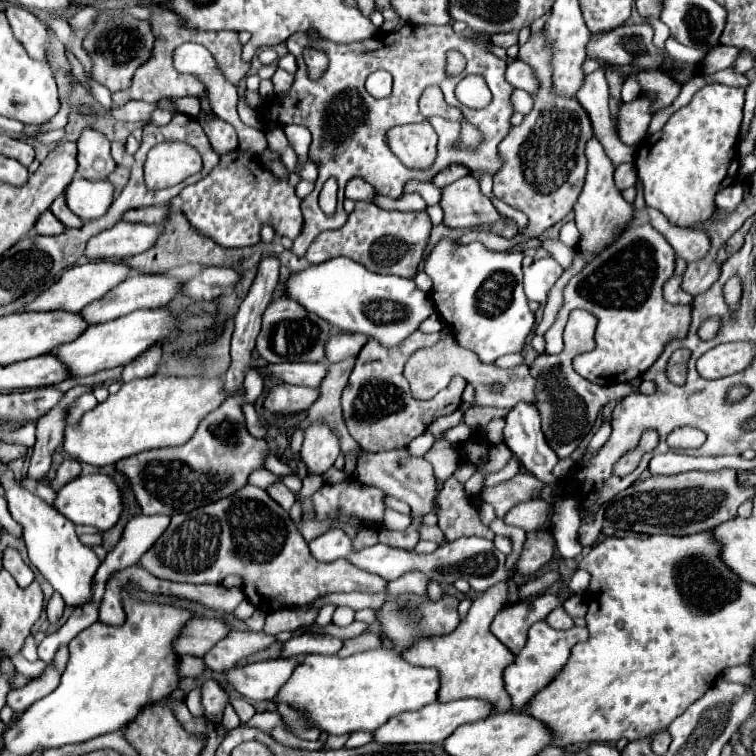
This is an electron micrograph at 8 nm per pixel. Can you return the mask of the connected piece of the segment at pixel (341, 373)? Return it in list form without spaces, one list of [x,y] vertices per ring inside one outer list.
[[[347,358],[339,364],[329,364],[327,366],[327,376],[321,380],[319,384],[319,398],[315,400],[315,404],[309,408],[309,422],[311,420],[325,420],[339,436],[341,442],[341,450],[349,452],[359,448],[353,438],[349,436],[345,422],[343,422],[343,412],[341,412],[341,392],[347,386],[347,378],[353,370],[355,358]]]

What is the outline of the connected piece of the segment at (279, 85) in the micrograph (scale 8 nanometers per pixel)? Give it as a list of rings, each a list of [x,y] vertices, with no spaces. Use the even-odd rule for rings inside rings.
[[[279,68],[279,70],[273,74],[273,78],[271,78],[271,82],[273,82],[273,86],[275,86],[275,94],[281,94],[283,90],[289,90],[293,80],[294,76],[292,74]]]

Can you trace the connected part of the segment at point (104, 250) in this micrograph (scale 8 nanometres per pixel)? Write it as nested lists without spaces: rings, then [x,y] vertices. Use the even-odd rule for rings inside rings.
[[[119,222],[111,230],[105,230],[91,238],[85,256],[99,260],[125,260],[149,250],[161,234],[163,226],[159,224]]]

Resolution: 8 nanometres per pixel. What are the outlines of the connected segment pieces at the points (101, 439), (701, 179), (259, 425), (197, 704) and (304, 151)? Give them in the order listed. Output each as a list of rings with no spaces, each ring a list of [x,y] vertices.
[[[155,374],[149,378],[135,378],[121,386],[117,394],[111,394],[103,404],[97,404],[95,410],[87,412],[81,422],[73,428],[65,428],[65,452],[75,456],[81,462],[105,466],[115,464],[121,458],[131,454],[139,454],[151,448],[167,448],[167,446],[181,446],[185,444],[197,430],[199,422],[213,410],[217,410],[229,392],[223,388],[221,378],[181,378],[181,376],[165,376]]]
[[[723,84],[703,86],[685,108],[667,120],[647,158],[635,160],[637,174],[645,186],[647,206],[663,212],[671,224],[689,228],[713,214],[713,198],[721,190],[733,158],[737,160],[735,146],[743,120],[743,102],[745,88]]]
[[[245,404],[245,418],[247,418],[247,430],[255,436],[255,438],[265,438],[267,436],[267,426],[259,420],[253,404]]]
[[[201,688],[191,690],[185,704],[187,704],[187,708],[193,716],[205,716],[205,710],[203,710],[203,704],[201,704]]]
[[[296,124],[284,126],[283,131],[298,156],[295,173],[299,174],[301,167],[310,161],[308,151],[312,141],[311,133],[305,126]]]

